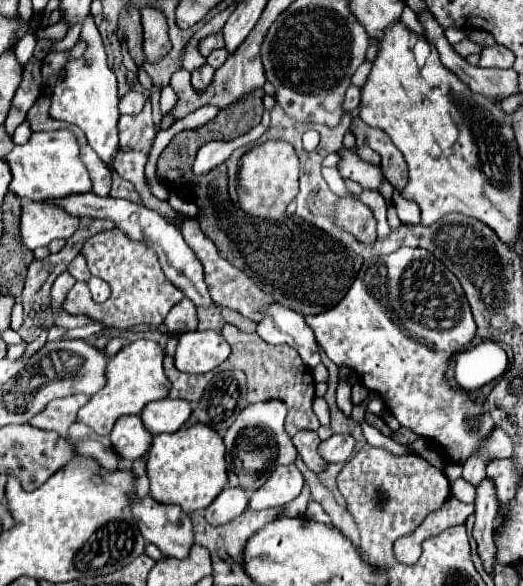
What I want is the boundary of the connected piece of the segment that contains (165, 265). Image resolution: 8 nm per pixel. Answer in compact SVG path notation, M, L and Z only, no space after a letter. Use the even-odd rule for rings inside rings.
M94 193L88 195L74 195L74 199L60 199L60 203L50 203L50 205L60 205L64 207L68 213L76 215L76 217L92 217L92 219L112 219L130 239L136 241L144 241L146 245L150 245L152 249L156 249L160 265L164 275L178 287L184 291L184 295L188 299L192 299L192 303L196 307L210 307L212 299L208 299L208 287L204 283L204 275L200 271L200 263L196 263L196 255L192 255L192 249L184 243L180 231L170 225L160 213L146 209L142 205L136 205L132 201L126 199L114 199L114 197L98 197Z

